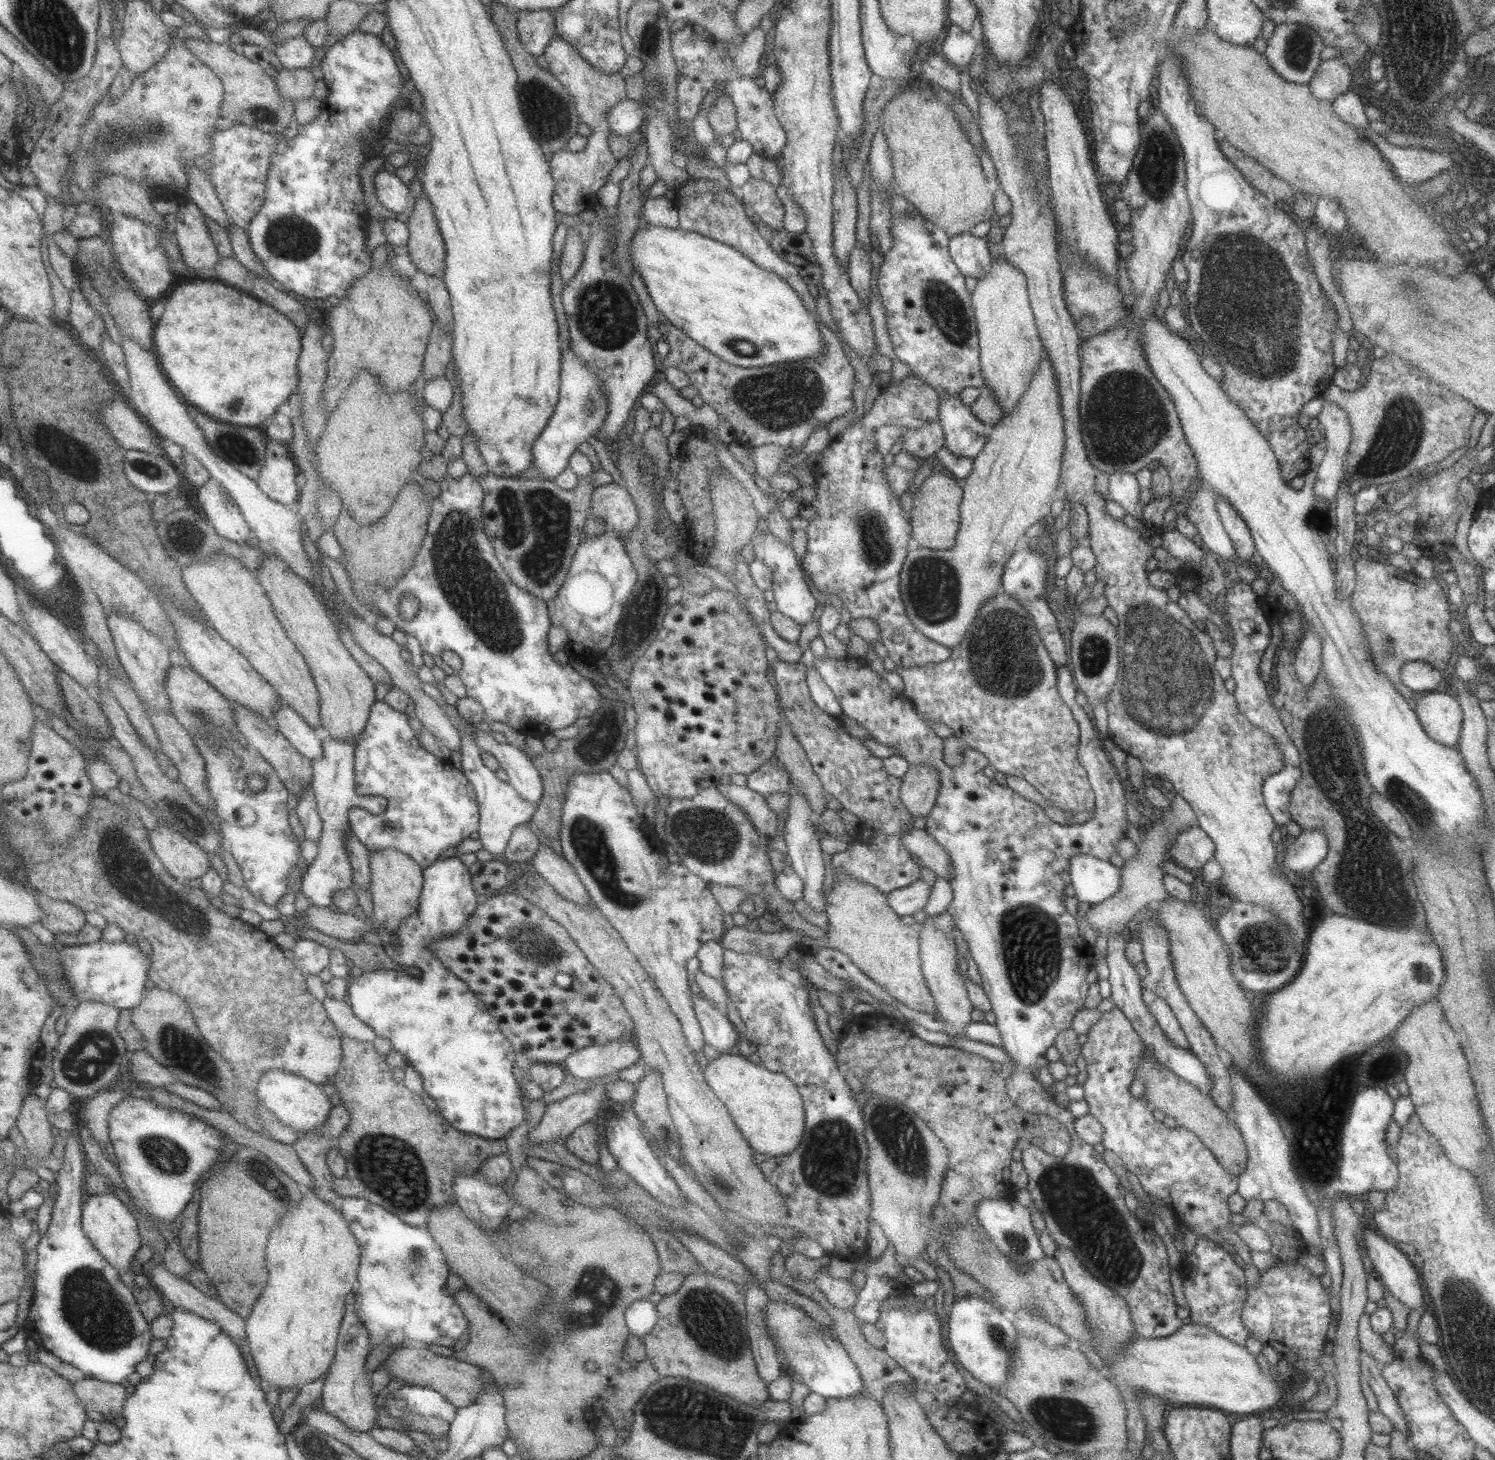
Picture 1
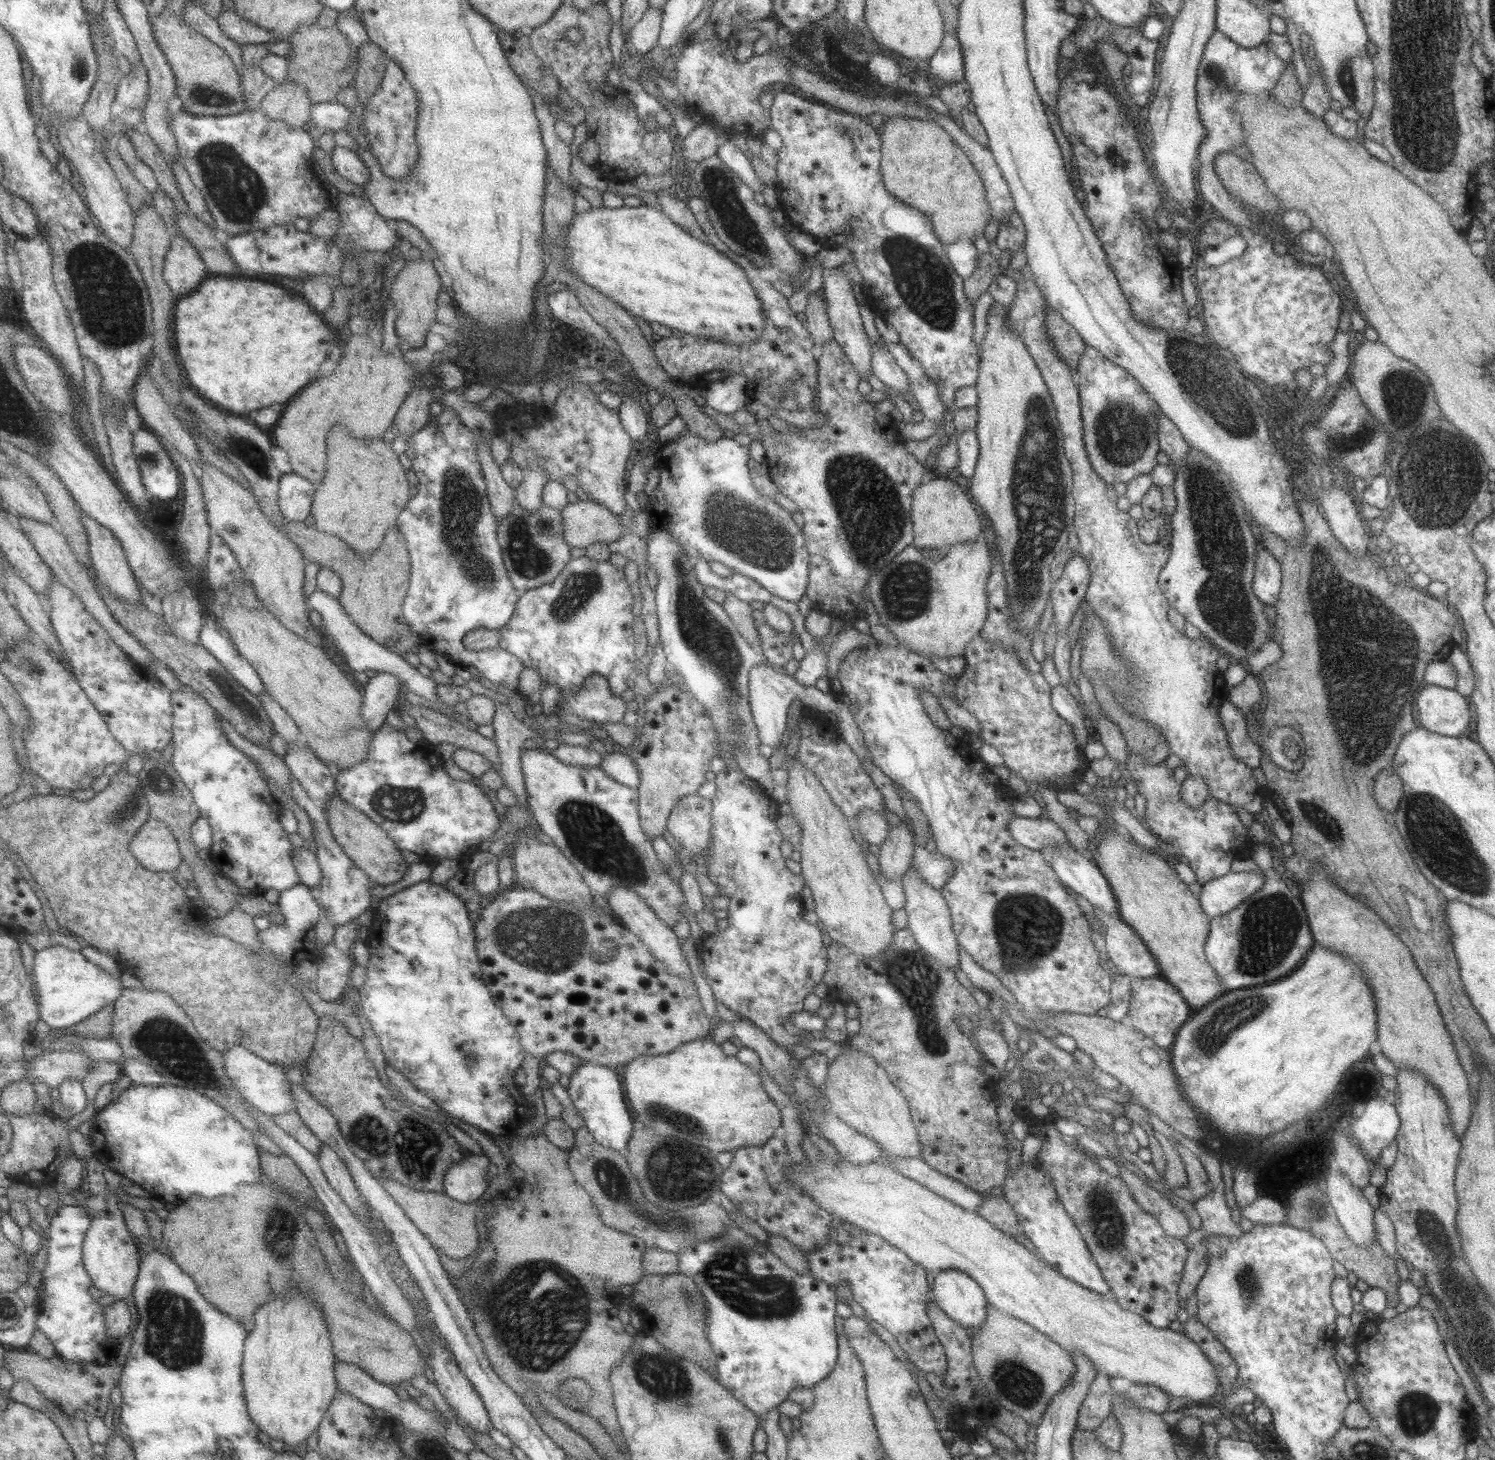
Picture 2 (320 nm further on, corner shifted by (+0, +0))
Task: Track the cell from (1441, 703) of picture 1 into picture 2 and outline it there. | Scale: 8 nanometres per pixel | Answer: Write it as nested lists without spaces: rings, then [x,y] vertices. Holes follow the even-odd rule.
[[[1425,684],[1415,697],[1417,725],[1441,736],[1460,736],[1469,724],[1467,702],[1455,689]]]

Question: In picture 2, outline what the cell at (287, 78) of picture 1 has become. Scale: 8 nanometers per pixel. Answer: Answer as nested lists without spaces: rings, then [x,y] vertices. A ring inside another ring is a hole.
[[[285,80],[263,99],[260,110],[273,121],[285,121],[299,129],[309,126],[313,107],[310,94],[303,85]]]

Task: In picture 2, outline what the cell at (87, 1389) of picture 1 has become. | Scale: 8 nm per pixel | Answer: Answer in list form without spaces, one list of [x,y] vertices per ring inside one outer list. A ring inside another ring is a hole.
[[[7,1347],[4,1353],[4,1367],[13,1375],[15,1382],[28,1380],[47,1399],[59,1404],[62,1409],[74,1417],[75,1410],[82,1410],[87,1417],[108,1419],[111,1413],[111,1392],[121,1380],[124,1365],[115,1362],[109,1365],[69,1360],[57,1354],[45,1358],[29,1348],[16,1350]]]

